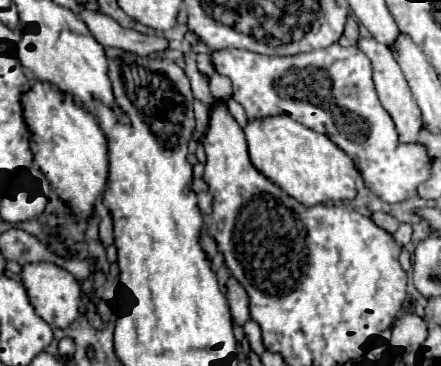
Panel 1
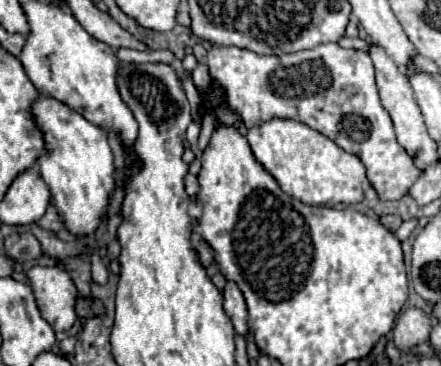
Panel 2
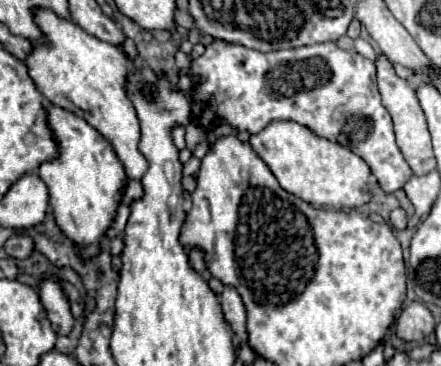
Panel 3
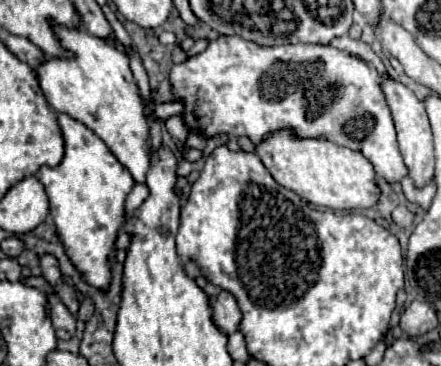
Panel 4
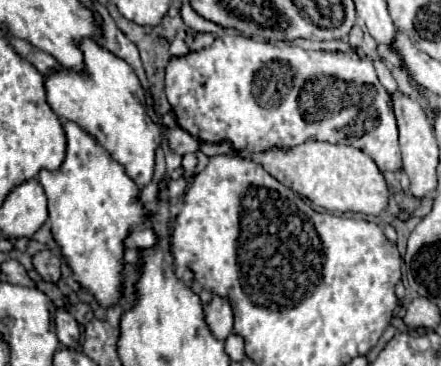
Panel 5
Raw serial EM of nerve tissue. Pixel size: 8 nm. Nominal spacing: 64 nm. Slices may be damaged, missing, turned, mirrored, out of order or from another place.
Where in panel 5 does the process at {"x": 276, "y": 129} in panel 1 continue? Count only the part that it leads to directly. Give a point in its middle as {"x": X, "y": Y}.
{"x": 344, "y": 180}

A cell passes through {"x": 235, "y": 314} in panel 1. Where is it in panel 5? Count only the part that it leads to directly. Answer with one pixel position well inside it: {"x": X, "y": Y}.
{"x": 219, "y": 317}

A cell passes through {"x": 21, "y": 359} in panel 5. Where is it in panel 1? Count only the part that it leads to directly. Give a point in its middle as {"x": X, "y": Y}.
{"x": 24, "y": 335}

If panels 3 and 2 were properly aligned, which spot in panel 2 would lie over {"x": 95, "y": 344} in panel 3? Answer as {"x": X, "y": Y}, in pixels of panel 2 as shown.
{"x": 95, "y": 344}

